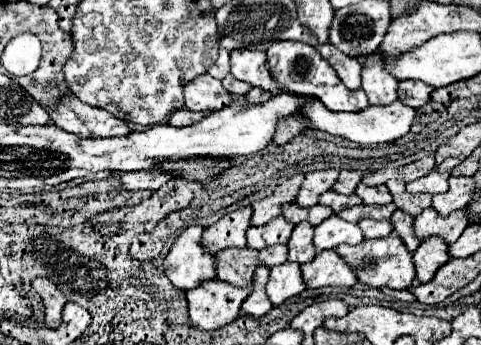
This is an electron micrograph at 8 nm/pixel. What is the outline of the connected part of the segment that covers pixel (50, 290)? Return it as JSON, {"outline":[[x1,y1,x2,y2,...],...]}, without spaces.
{"outline":[[33,278,31,286,43,298,45,304,45,324,49,328,57,328,61,324,61,312,67,302,65,294,49,280,49,278]]}

